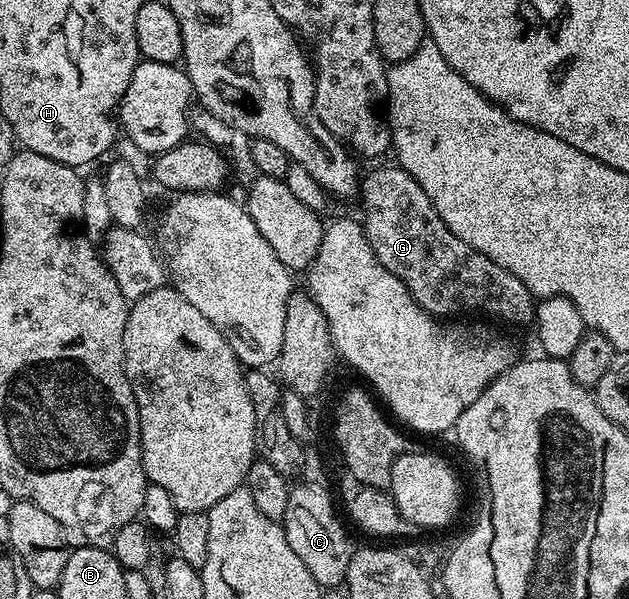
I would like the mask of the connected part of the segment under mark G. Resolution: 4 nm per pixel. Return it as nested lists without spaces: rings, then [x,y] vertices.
[[[390,164],[373,170],[359,182],[359,203],[365,209],[363,225],[379,264],[387,268],[411,292],[428,314],[438,320],[448,314],[486,314],[497,322],[525,326],[534,321],[535,299],[507,268],[499,268],[471,244],[463,244],[455,232],[443,224],[435,204],[402,166]]]

